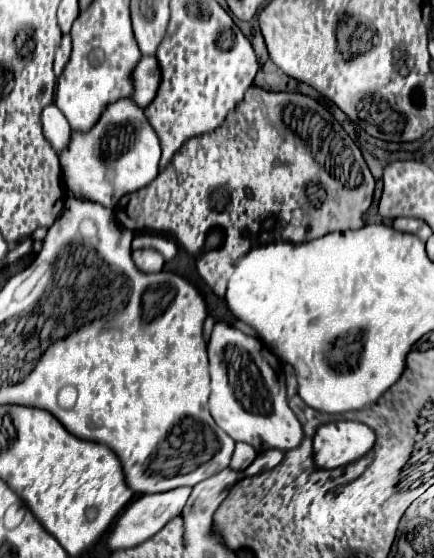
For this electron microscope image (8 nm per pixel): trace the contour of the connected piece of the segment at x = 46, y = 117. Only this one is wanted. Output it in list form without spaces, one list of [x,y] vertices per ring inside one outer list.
[[[51,103],[41,113],[41,125],[45,139],[51,143],[55,153],[61,155],[61,151],[65,151],[71,141],[71,125],[65,115]]]

